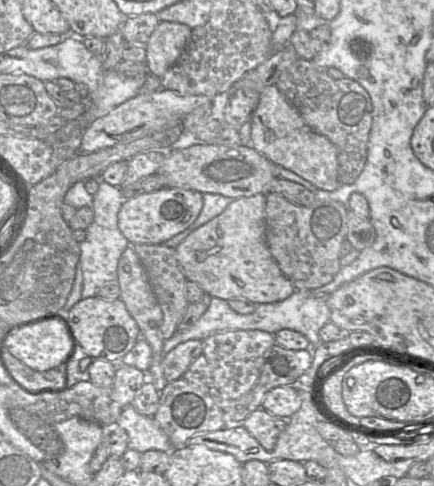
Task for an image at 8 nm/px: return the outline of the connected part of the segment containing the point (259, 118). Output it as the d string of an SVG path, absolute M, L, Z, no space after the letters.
M275 85L268 86L261 92L250 124L250 145L272 163L294 172L319 189L333 191L341 186L337 177L337 148L305 123L297 109Z

